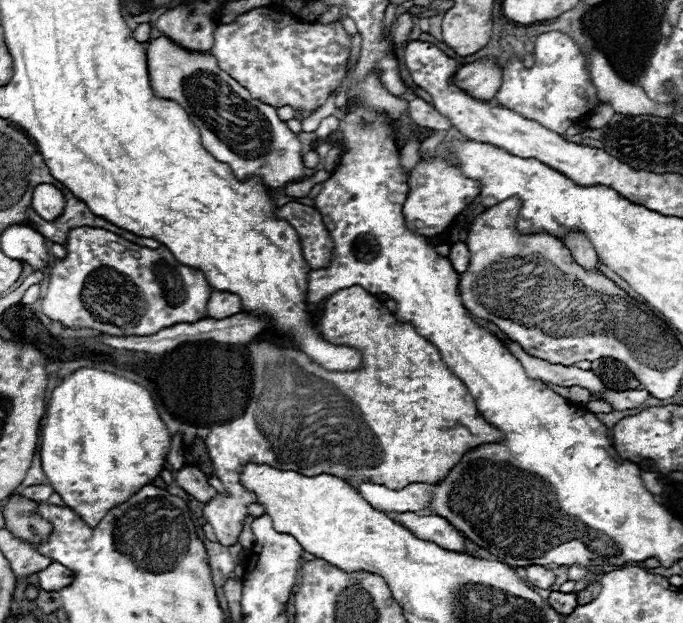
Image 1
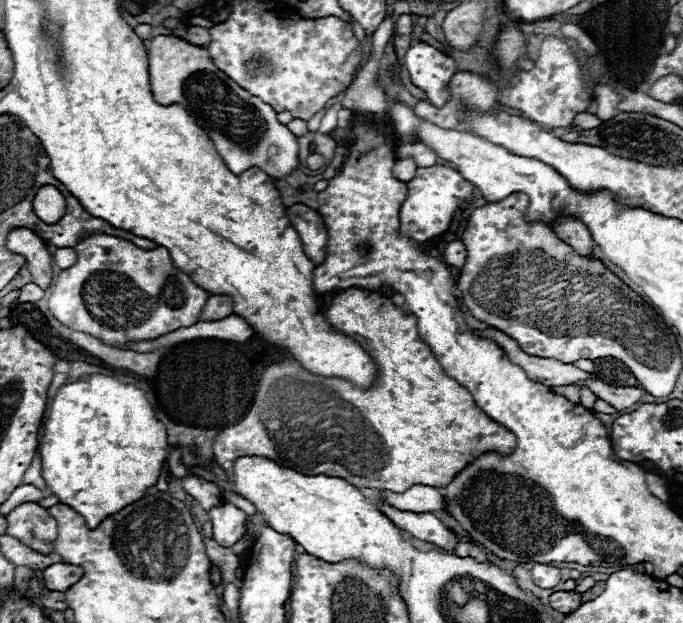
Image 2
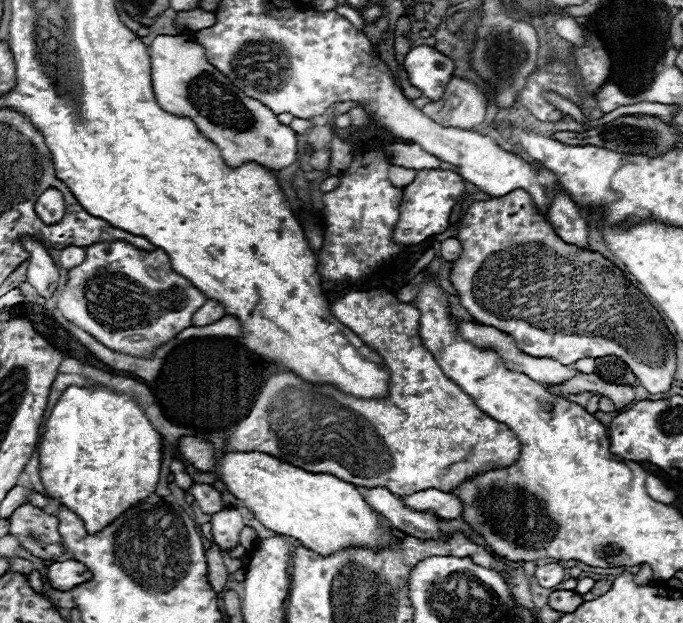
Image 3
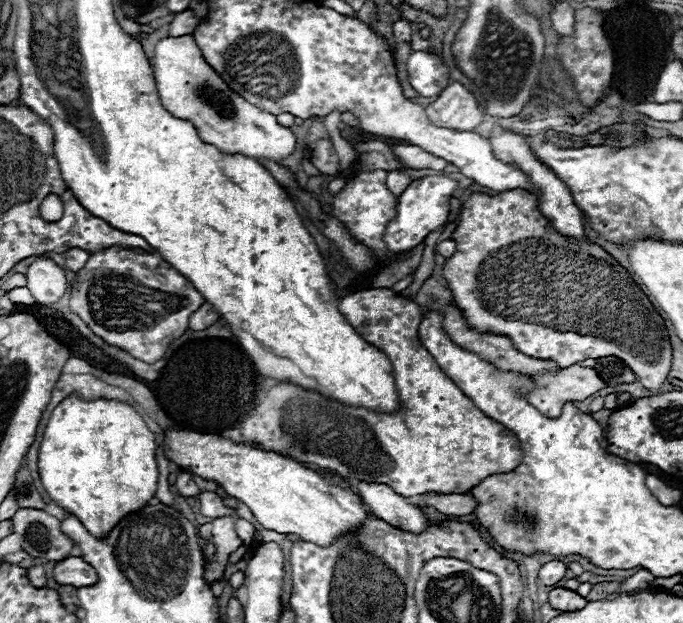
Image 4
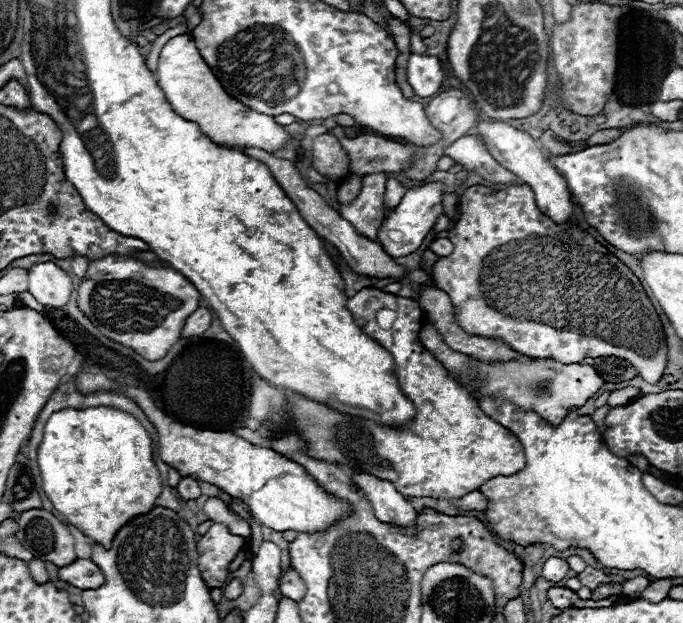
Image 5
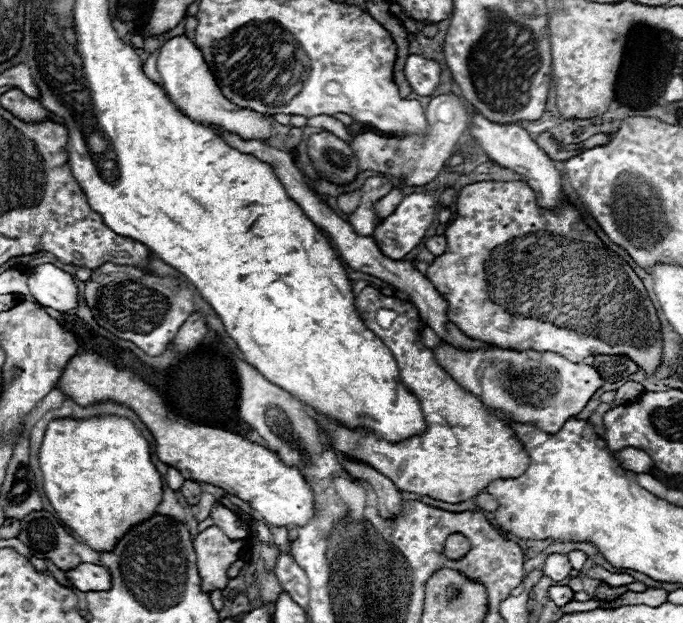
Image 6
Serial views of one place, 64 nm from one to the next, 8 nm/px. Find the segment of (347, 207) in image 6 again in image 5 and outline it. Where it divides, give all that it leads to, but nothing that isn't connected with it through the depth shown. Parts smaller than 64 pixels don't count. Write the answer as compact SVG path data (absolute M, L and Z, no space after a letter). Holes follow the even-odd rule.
M350 176L338 190L336 198L340 204L350 204L360 192L360 176Z

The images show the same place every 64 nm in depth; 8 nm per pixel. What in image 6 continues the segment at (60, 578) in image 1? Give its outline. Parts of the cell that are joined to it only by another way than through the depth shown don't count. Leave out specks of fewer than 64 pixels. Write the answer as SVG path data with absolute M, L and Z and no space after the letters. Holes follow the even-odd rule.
M86 562L86 564L80 564L74 570L68 570L66 576L82 592L90 592L90 590L100 592L100 590L112 588L112 574L104 566L96 566L96 564Z

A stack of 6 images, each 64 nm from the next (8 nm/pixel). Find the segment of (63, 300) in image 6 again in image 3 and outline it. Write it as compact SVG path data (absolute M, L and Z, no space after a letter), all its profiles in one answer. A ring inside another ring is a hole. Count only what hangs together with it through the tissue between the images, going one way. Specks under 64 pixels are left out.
M32 238L24 240L24 248L30 252L28 284L34 286L34 290L38 292L40 298L44 298L44 300L52 298L58 288L58 282L60 282L60 270L56 266L56 262L48 256L46 248Z

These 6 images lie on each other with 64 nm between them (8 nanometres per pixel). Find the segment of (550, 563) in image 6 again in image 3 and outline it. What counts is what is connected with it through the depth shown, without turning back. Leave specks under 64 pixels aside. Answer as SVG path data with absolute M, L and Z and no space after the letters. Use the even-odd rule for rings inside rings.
M544 564L536 568L536 580L544 588L554 588L564 580L564 568L560 564Z

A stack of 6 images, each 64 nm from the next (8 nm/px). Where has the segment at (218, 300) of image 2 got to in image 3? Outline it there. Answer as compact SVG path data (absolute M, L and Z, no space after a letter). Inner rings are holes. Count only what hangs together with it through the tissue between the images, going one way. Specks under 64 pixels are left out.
M206 300L204 306L194 312L194 316L192 316L192 326L214 324L214 322L218 322L218 320L224 318L224 316L226 316L226 312L224 312L224 306L222 306L222 304L218 304L216 300Z

